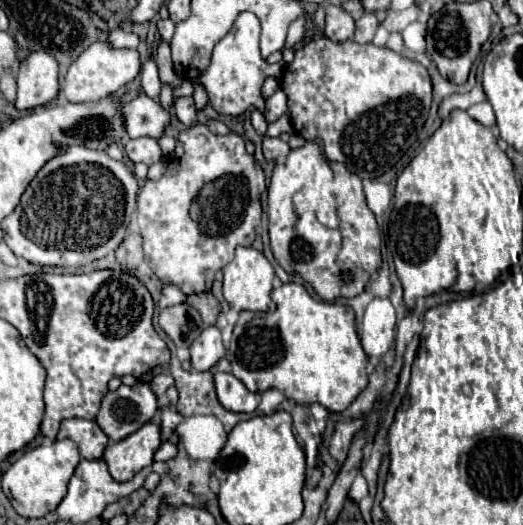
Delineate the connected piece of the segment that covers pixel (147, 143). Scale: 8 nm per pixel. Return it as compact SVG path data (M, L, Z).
M149 136L129 140L125 144L125 152L127 152L127 158L131 162L143 162L143 164L151 166L151 164L161 160L161 148L159 148L157 140L149 138Z

